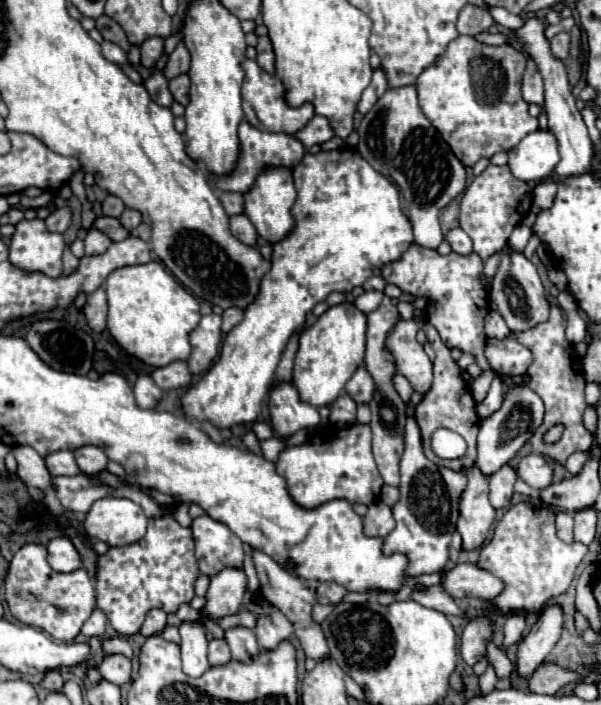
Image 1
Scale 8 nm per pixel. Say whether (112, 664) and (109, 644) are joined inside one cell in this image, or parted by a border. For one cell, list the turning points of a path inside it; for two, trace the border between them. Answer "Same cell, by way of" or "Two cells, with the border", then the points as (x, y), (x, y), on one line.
Two cells, with the border (105, 656), (110, 654), (122, 653), (123, 655), (126, 655), (127, 657), (133, 659)

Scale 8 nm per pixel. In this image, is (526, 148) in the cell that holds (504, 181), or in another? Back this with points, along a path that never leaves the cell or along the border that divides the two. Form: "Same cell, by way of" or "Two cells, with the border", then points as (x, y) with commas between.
Two cells, with the border (508, 164), (509, 169), (512, 171), (512, 174), (517, 179), (520, 179), (521, 181), (526, 181), (528, 184), (530, 184)

